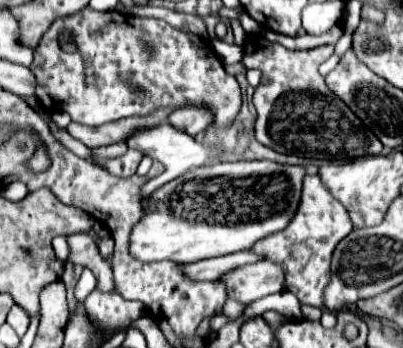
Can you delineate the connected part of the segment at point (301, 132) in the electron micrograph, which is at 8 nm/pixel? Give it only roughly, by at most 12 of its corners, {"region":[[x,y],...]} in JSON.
{"region":[[247,35],[255,137],[329,161],[383,145],[317,69],[333,45]]}

